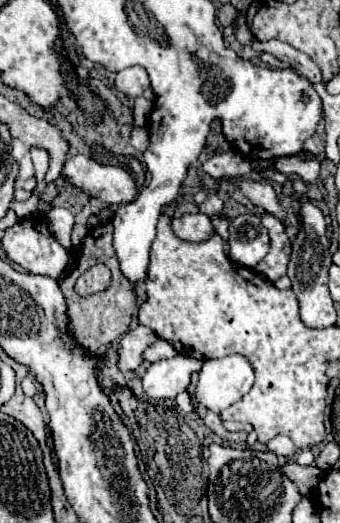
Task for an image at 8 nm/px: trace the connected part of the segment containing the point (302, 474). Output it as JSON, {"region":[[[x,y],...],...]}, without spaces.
{"region":[[[287,463],[287,465],[283,465],[283,473],[295,483],[295,487],[299,489],[299,493],[301,495],[307,495],[307,497],[311,497],[313,493],[315,493],[315,483],[319,483],[319,479],[321,479],[321,471],[317,469],[317,467],[313,467],[313,465],[309,465],[309,467],[301,467],[301,465],[297,465],[297,463]]]}

